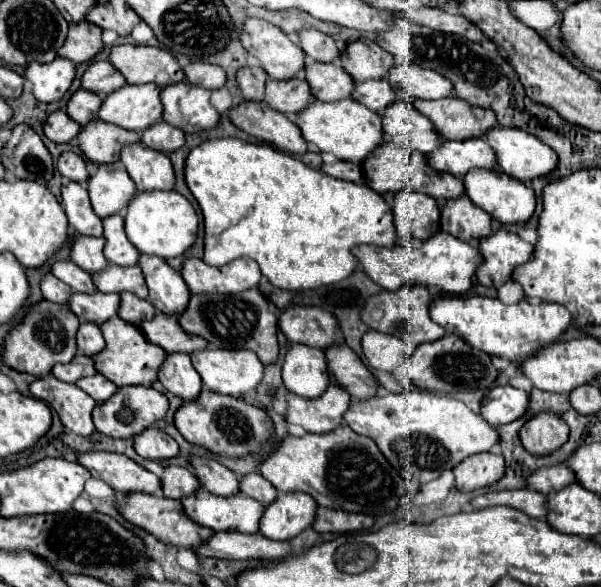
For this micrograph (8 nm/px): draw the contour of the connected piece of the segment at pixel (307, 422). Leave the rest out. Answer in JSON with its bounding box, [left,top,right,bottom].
[286,383,350,433]

